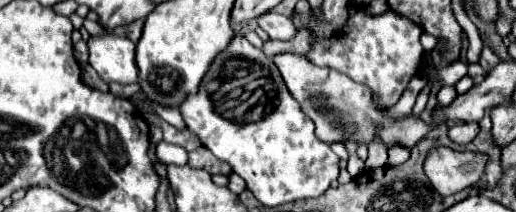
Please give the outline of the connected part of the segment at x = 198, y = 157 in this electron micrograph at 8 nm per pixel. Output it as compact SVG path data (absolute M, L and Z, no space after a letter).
M201 146L189 154L189 166L203 168L211 174L227 174L229 176L233 172L233 168L229 164L225 164L225 162L217 160L213 154L209 154L209 150L205 150L205 146Z

